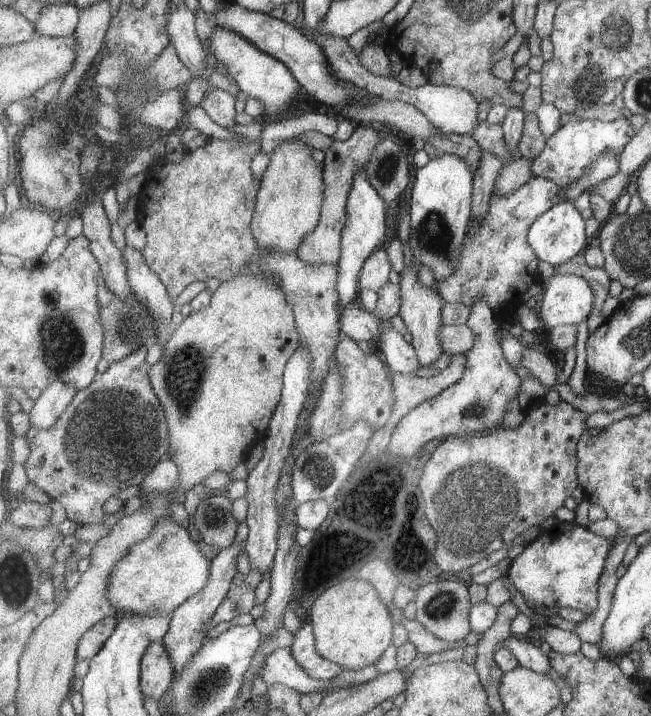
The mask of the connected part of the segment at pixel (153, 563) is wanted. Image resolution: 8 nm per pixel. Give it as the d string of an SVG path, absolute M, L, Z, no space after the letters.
M173 517L161 518L151 536L135 544L131 552L115 566L107 598L110 598L120 615L131 613L155 617L172 614L209 584L211 562L201 552L200 542L189 529L181 526Z

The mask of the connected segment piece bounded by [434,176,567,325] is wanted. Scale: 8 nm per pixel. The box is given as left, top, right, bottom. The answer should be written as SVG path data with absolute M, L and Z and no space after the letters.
M534 176L511 194L495 192L485 218L470 220L467 236L463 242L461 258L454 262L451 274L435 277L435 288L446 303L475 306L479 298L487 300L503 324L513 323L516 307L525 302L523 294L533 284L545 280L539 274L540 258L530 246L530 228L554 206L567 201L558 183L541 176Z

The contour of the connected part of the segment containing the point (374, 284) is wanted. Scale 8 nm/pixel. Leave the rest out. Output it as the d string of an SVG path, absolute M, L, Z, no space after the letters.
M377 249L361 269L359 276L360 290L379 292L385 284L389 283L391 269L390 254L386 249Z

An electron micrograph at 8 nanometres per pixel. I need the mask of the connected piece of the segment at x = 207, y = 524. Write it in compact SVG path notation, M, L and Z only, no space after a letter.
M225 494L210 496L199 504L195 512L195 522L202 544L210 544L222 551L235 542L239 522L235 520L231 506L233 501Z

